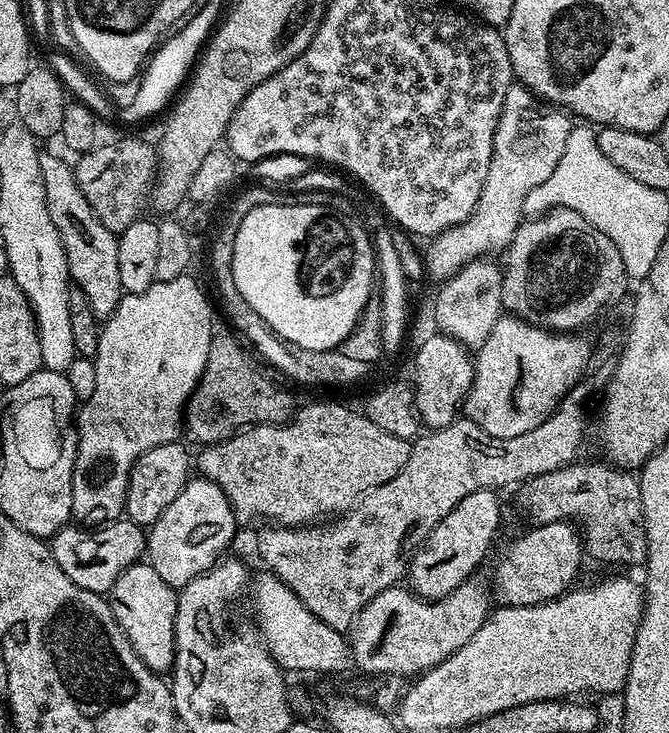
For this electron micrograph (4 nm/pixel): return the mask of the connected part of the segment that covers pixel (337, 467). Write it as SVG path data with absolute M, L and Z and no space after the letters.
M320 400L297 411L285 424L254 424L245 427L225 444L212 444L198 456L199 475L213 480L226 494L236 511L237 525L251 520L264 520L277 524L304 524L308 517L348 504L356 492L363 495L371 488L382 486L394 478L410 458L409 441L382 430L382 426L369 420L367 415L351 412L344 404Z

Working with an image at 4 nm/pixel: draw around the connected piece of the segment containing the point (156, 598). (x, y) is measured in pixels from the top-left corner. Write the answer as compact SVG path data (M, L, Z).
M137 562L120 575L114 582L110 593L112 613L122 626L126 638L130 638L130 646L150 666L150 670L161 674L167 673L176 661L176 597L177 589L162 582L158 570L154 570L147 562Z

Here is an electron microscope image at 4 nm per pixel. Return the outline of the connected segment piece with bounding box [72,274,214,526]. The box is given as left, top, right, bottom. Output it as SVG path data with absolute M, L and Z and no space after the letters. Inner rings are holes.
M185 274L174 278L170 282L157 280L155 284L149 286L141 292L129 292L121 296L118 306L113 310L112 315L107 317L108 324L99 329L98 335L100 341L96 347L94 357L97 381L94 387L94 394L91 394L88 400L83 401L74 423L78 429L76 438L76 457L74 458L74 474L72 475L72 514L81 525L99 526L109 523L113 520L121 519L124 512L124 498L128 489L128 479L130 470L134 462L143 452L149 452L154 446L159 444L174 444L181 439L180 437L180 419L184 420L186 416L185 405L188 404L195 391L203 372L206 370L207 354L210 353L210 346L214 337L212 330L212 308L208 305L208 296L191 280L191 275Z

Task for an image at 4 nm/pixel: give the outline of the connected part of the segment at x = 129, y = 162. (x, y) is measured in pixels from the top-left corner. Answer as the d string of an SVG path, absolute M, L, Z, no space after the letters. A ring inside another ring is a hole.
M120 138L103 144L81 153L73 165L73 172L79 189L99 220L108 230L119 234L141 215L140 203L146 200L146 189L158 171L158 152L144 140Z

